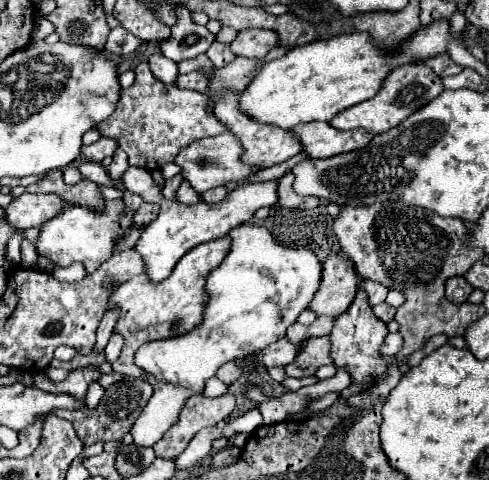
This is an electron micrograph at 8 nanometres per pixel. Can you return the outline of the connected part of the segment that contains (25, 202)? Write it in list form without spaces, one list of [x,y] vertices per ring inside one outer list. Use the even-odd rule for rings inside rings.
[[[28,194],[14,198],[6,208],[6,220],[12,228],[38,228],[58,212],[68,210],[68,204],[52,194]]]

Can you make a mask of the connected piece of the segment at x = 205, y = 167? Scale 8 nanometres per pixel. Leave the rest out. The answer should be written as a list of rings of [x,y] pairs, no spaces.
[[[222,132],[220,136],[204,138],[204,140],[196,140],[196,142],[188,144],[188,148],[182,148],[182,152],[178,152],[174,164],[178,164],[182,168],[182,172],[180,172],[182,178],[188,180],[190,186],[198,194],[204,194],[210,188],[222,186],[226,182],[242,182],[252,172],[258,172],[258,168],[246,166],[244,162],[240,162],[240,156],[242,156],[242,146],[240,146],[238,138],[230,132]]]

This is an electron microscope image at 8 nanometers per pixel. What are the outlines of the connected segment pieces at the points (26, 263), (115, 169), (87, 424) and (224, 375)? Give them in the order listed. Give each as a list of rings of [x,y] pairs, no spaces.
[[[22,240],[22,262],[20,262],[20,266],[22,268],[36,268],[36,260],[38,260],[38,256],[36,256],[34,244],[30,240]]]
[[[118,147],[116,148],[116,152],[114,152],[112,164],[108,166],[108,174],[110,174],[112,180],[120,180],[120,176],[126,172],[126,168],[128,168],[128,158],[126,158],[126,154]]]
[[[124,378],[112,386],[106,388],[100,404],[96,410],[90,410],[88,406],[86,408],[80,408],[80,410],[60,410],[60,412],[52,412],[60,418],[66,418],[74,424],[76,428],[76,434],[78,438],[84,442],[84,446],[90,446],[98,440],[102,442],[108,442],[108,440],[120,440],[124,434],[130,432],[132,424],[136,422],[136,418],[140,416],[140,412],[144,410],[144,404],[150,400],[150,384],[144,380],[144,378]]]
[[[232,362],[232,364],[224,364],[224,366],[218,370],[218,378],[220,378],[222,382],[226,382],[226,384],[236,382],[236,380],[240,378],[240,374],[242,374],[242,370],[238,368],[236,362]]]

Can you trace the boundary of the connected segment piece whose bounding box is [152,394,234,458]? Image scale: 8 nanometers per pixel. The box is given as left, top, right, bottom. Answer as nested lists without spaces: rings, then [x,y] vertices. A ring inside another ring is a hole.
[[[202,394],[188,398],[184,408],[180,410],[178,422],[152,446],[156,456],[160,458],[180,456],[198,430],[226,420],[232,412],[234,412],[232,394],[224,394],[220,398],[208,398]]]

